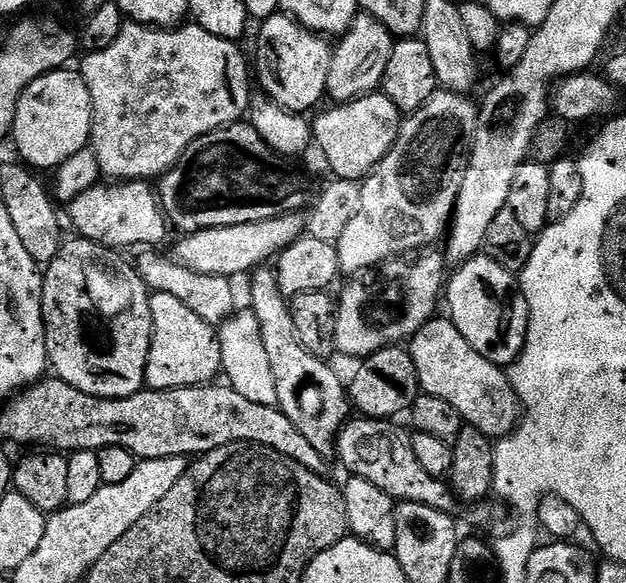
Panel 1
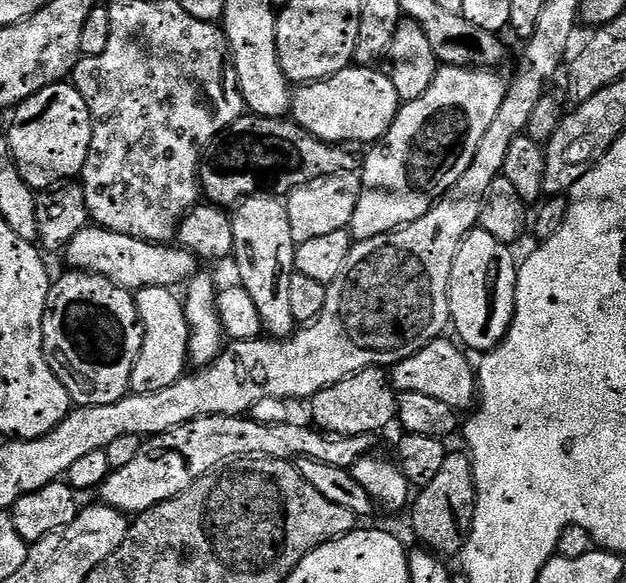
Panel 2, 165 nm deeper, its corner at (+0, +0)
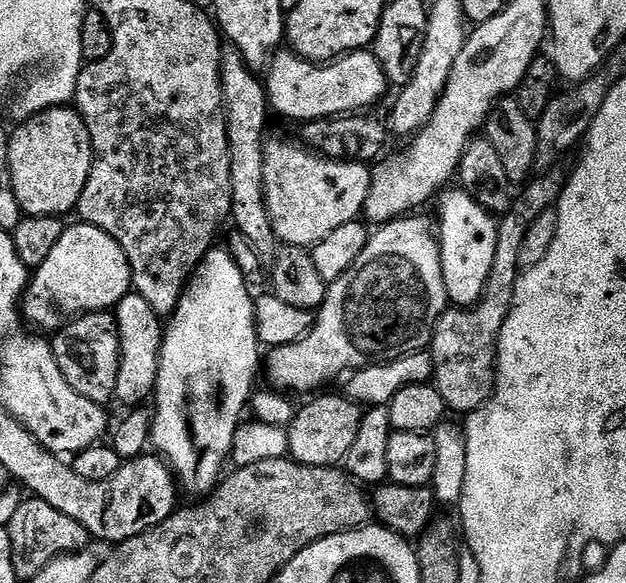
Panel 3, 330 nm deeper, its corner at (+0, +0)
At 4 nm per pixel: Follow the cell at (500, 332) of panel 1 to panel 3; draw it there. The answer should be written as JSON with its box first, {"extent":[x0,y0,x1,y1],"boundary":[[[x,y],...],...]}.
{"extent":[438,191,498,306],"boundary":[[[445,191],[439,197],[438,239],[442,278],[446,282],[448,299],[453,305],[471,306],[479,302],[481,294],[486,290],[486,282],[494,266],[494,254],[498,250],[497,221],[493,213],[487,212],[468,192],[455,191]]]}

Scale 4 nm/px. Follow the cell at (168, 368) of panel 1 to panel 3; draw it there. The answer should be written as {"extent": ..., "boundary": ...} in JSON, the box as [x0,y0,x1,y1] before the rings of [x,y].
{"extent":[114,290,165,406],"boundary":[[[134,290],[120,299],[114,309],[114,315],[120,335],[120,365],[114,400],[115,403],[128,404],[127,406],[140,406],[145,403],[147,396],[149,399],[156,391],[165,325],[162,323],[162,317],[150,306],[150,302],[146,302],[146,298],[142,298]]]}

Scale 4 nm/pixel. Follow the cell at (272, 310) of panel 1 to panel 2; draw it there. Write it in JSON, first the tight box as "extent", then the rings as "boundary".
{"extent":[231,191,298,338],"boundary":[[[259,191],[235,205],[231,218],[239,287],[244,288],[254,302],[263,331],[272,338],[287,338],[298,328],[290,311],[297,242],[294,234],[290,234],[288,205],[279,195]]]}

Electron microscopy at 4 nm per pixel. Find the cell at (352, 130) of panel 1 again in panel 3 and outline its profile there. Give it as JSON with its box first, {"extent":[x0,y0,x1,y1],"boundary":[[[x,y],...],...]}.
{"extent":[266,50,389,122],"boundary":[[[280,50],[272,57],[266,69],[269,109],[275,115],[277,112],[295,122],[340,118],[345,114],[371,109],[368,107],[378,103],[384,91],[389,91],[389,88],[382,66],[372,50],[349,52],[338,60],[322,64],[304,60],[291,50]]]}

